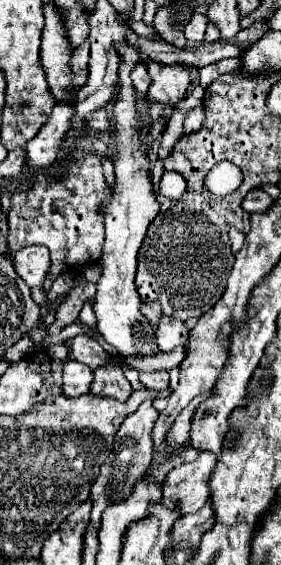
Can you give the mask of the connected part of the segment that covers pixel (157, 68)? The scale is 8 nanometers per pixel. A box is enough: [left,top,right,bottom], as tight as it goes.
[144,60,190,106]

